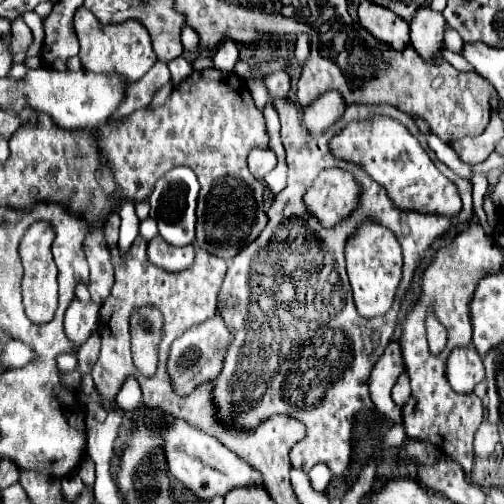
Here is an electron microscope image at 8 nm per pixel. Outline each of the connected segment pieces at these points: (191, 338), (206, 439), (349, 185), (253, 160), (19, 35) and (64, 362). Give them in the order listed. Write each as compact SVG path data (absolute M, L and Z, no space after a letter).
M213 315L211 319L191 327L187 333L183 333L179 339L173 341L173 345L169 349L169 359L167 359L167 375L179 397L189 395L195 387L199 387L207 381L213 381L215 375L219 375L229 339L231 339L231 333L225 327L221 315Z
M167 417L165 423L165 449L167 449L167 463L171 475L197 499L211 501L213 497L225 497L231 489L243 487L253 479L259 479L259 473L251 469L239 455L229 451L219 439L213 435L207 435L195 427L191 427L187 421L171 419Z
M327 169L319 173L313 187L307 191L305 203L309 213L325 227L333 227L355 209L357 197L359 187L349 171Z
M253 149L249 153L249 171L255 179L263 181L263 177L277 165L277 157L269 149Z
M19 15L13 23L11 23L11 39L9 39L9 49L11 53L21 53L21 51L27 51L31 41L33 41L33 35L31 35L31 29L25 25L23 21L23 15Z
M60 354L56 358L57 367L62 373L72 372L77 367L77 357L73 354Z

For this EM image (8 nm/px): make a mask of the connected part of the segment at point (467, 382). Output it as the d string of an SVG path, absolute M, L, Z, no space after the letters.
M473 345L455 347L445 363L445 377L453 391L471 393L485 379L485 367Z

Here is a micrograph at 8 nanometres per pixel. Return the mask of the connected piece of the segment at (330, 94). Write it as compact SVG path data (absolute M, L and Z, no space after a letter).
M327 91L309 105L301 107L303 123L307 125L313 137L319 137L323 129L328 129L333 121L337 121L343 115L345 107L345 99L339 91Z

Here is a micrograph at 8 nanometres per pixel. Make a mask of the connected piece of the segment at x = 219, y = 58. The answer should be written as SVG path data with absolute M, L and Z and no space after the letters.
M227 39L223 43L223 47L219 47L219 51L213 57L215 69L219 69L219 71L233 71L235 63L237 63L237 57L239 57L237 43L233 39Z

